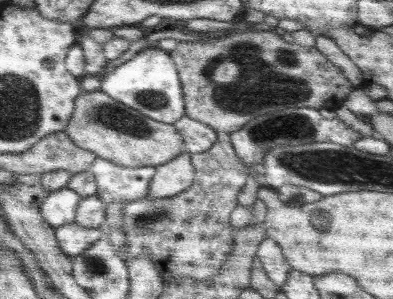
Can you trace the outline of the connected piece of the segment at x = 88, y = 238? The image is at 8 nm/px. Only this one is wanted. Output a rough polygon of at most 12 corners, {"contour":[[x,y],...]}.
{"contour":[[64,224],[54,231],[71,259],[102,238],[99,228]]}

